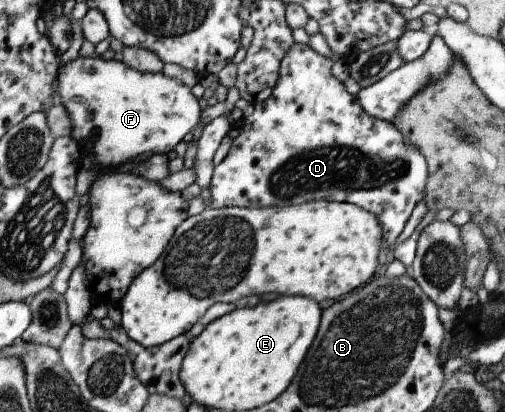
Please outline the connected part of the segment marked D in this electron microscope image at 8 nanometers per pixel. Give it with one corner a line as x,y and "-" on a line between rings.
295,44
285,52
285,56
281,58
278,68
278,76
271,90
270,96
266,97
262,102
253,105
253,112
249,116
241,118
236,124
239,127
239,134
232,139
231,146
227,148
225,157
220,160
217,166
213,167
212,176
209,182
209,200
206,201
205,207
209,209
221,209
228,207
283,207
290,205
299,205
308,201
324,199
339,203
353,204
359,206
363,210
367,210
369,214
373,214
379,220
381,226
381,239
383,240
381,249
385,250
397,241
401,230
403,230
405,222
411,215
411,210
415,208
415,204
419,200
423,200
425,182
427,180
427,166
423,156
401,136
391,123
370,118
369,114
365,114
365,110
358,104
357,98
353,94
348,94
345,88
337,78
333,77
330,69
332,61
330,58
319,56
317,52
313,52
309,46
305,44

